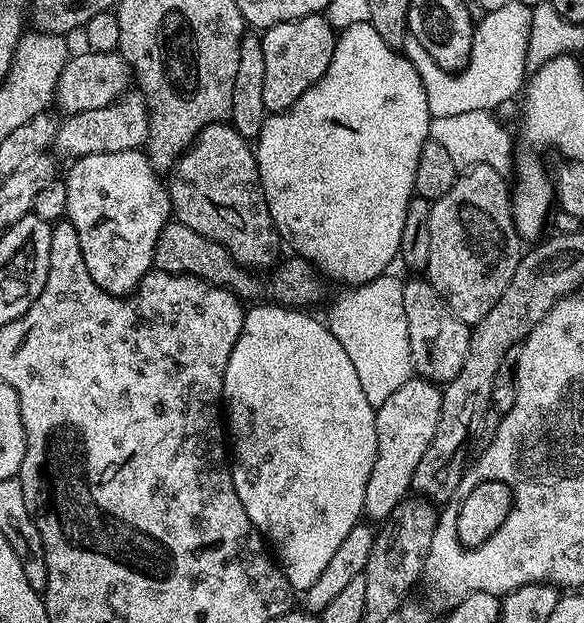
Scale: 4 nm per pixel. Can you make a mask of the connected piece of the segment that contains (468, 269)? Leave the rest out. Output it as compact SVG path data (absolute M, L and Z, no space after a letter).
M487 165L467 169L447 194L433 199L428 229L432 236L432 252L428 252L425 269L429 282L462 322L473 324L484 320L496 300L500 300L504 288L508 288L524 253L524 239L518 235L512 214L512 186L508 178Z

